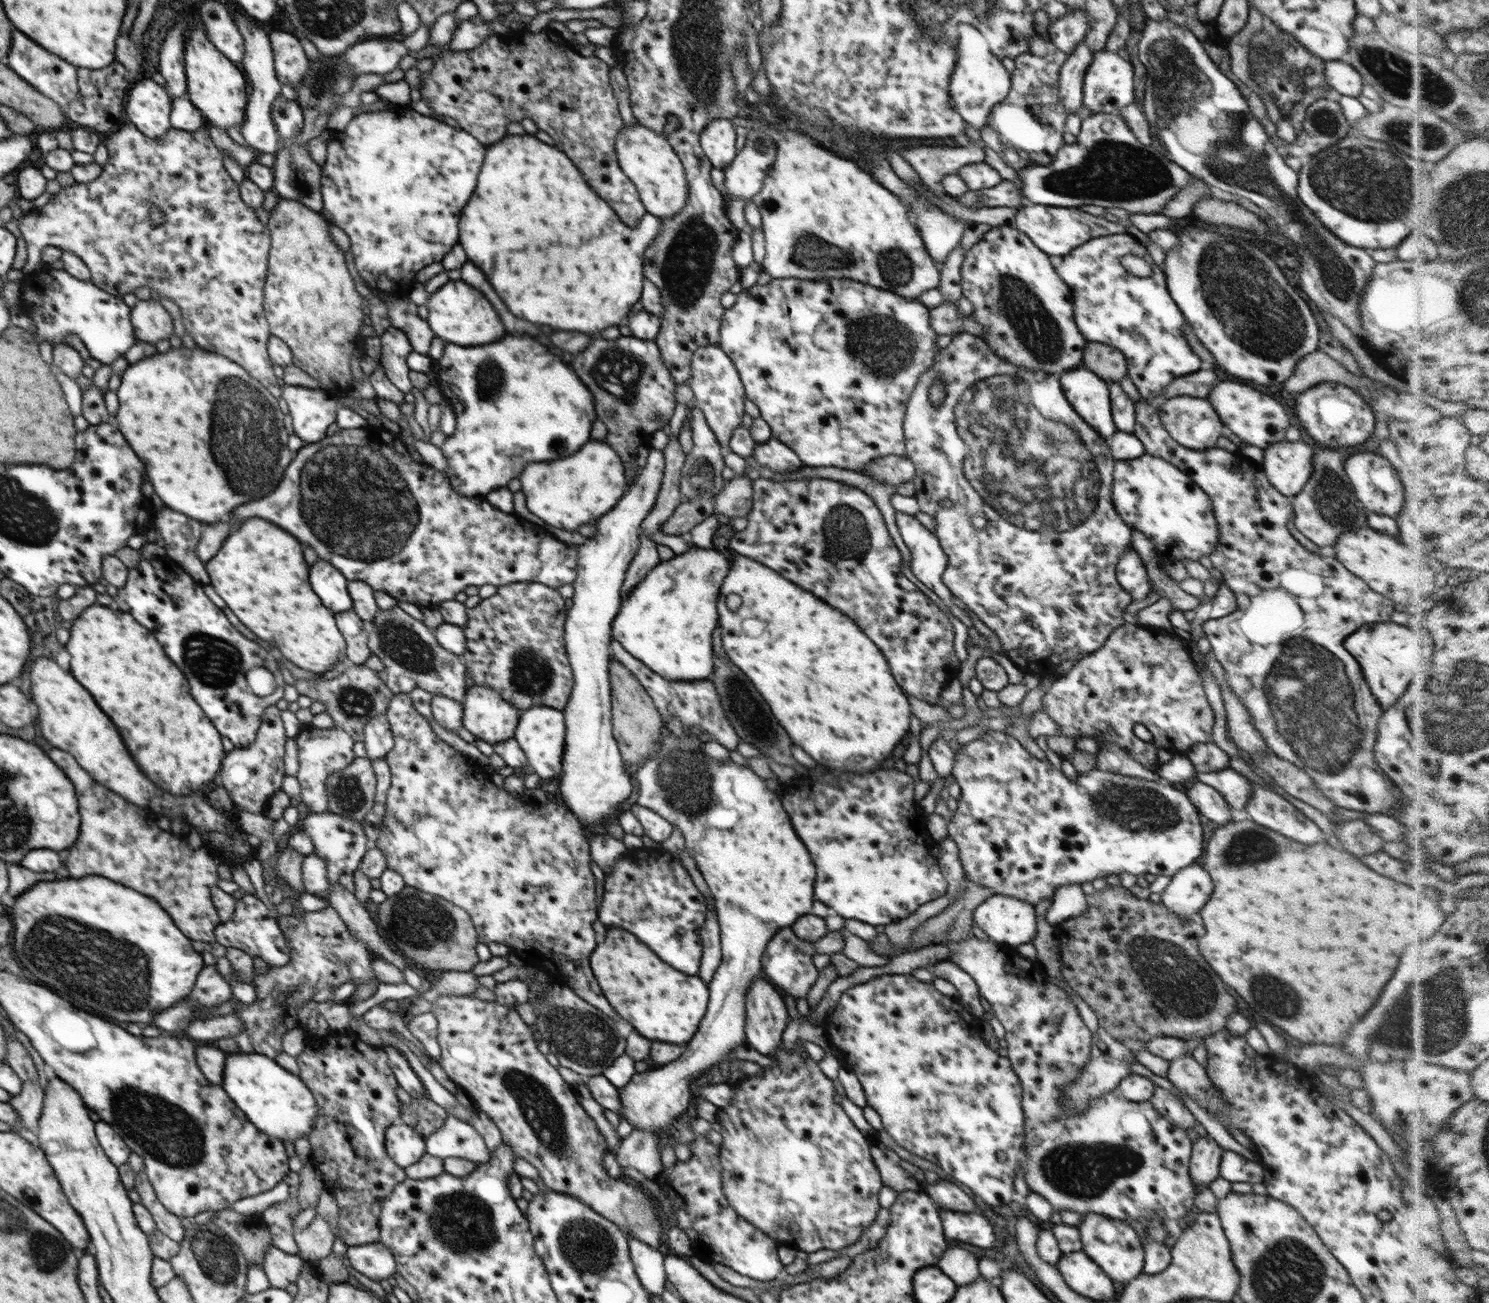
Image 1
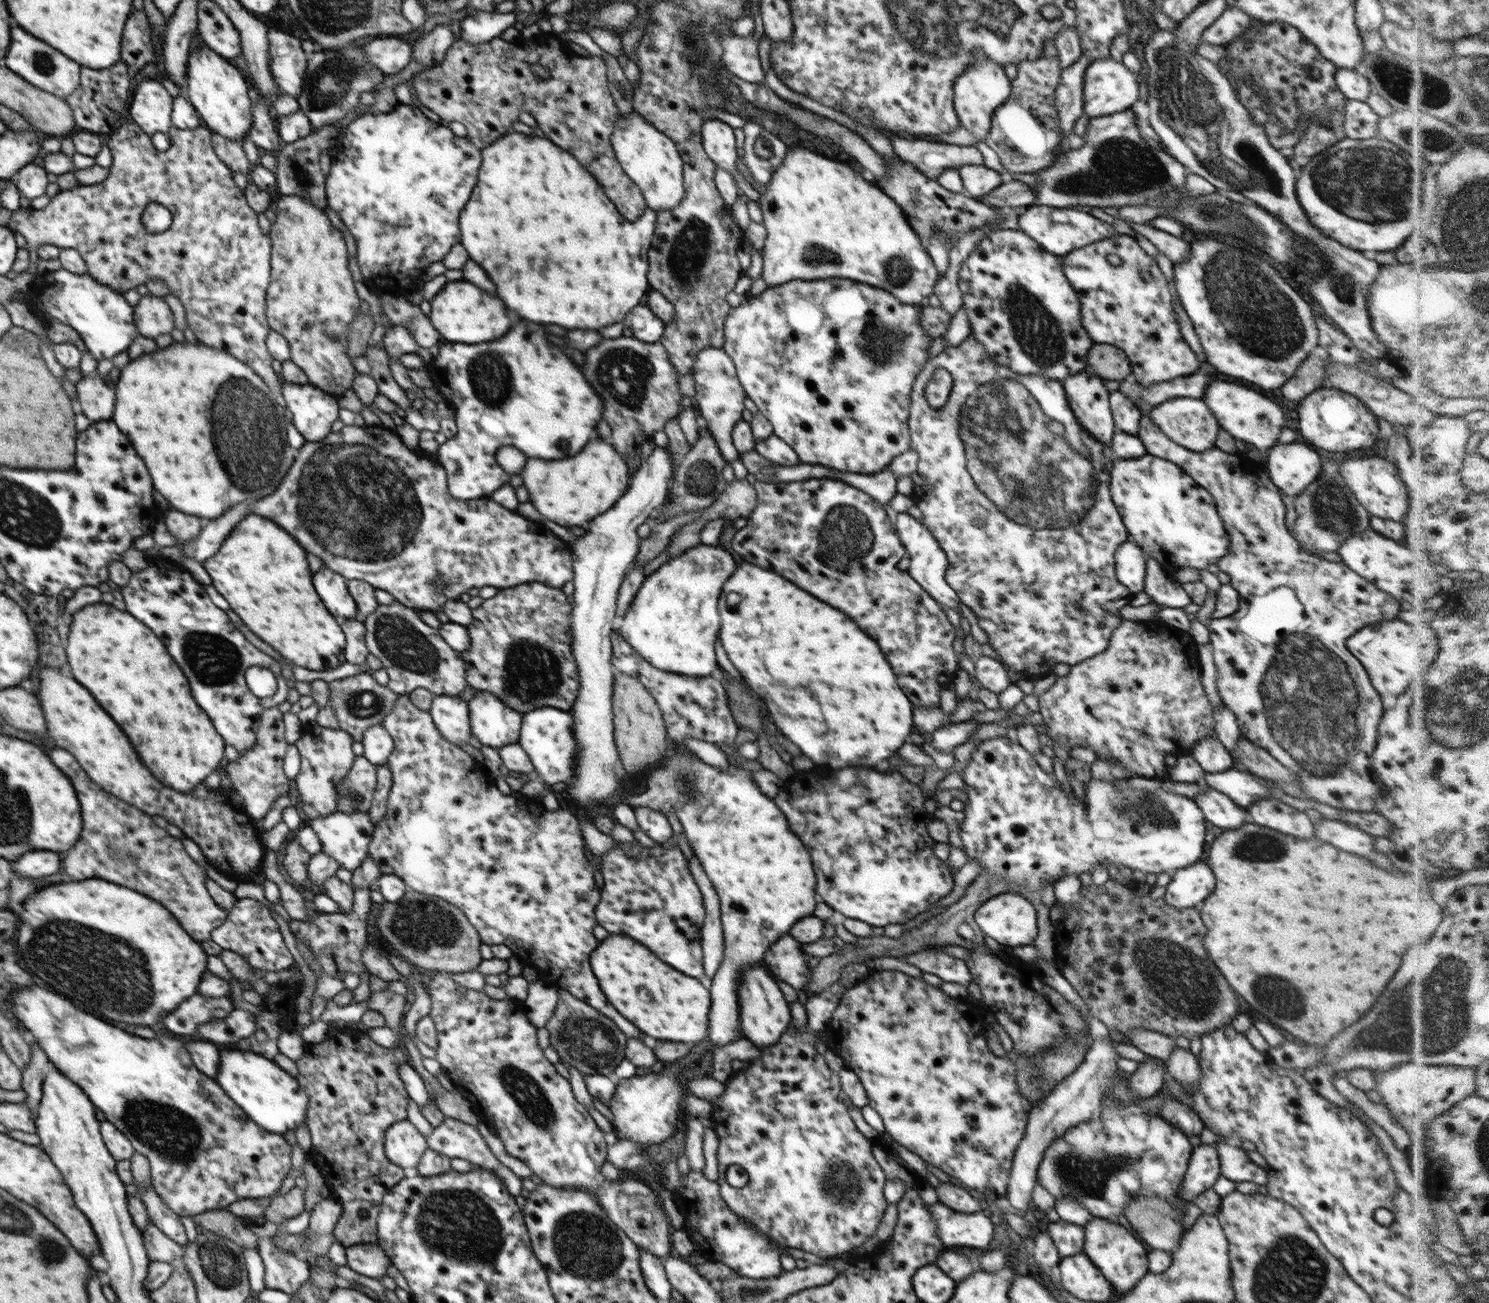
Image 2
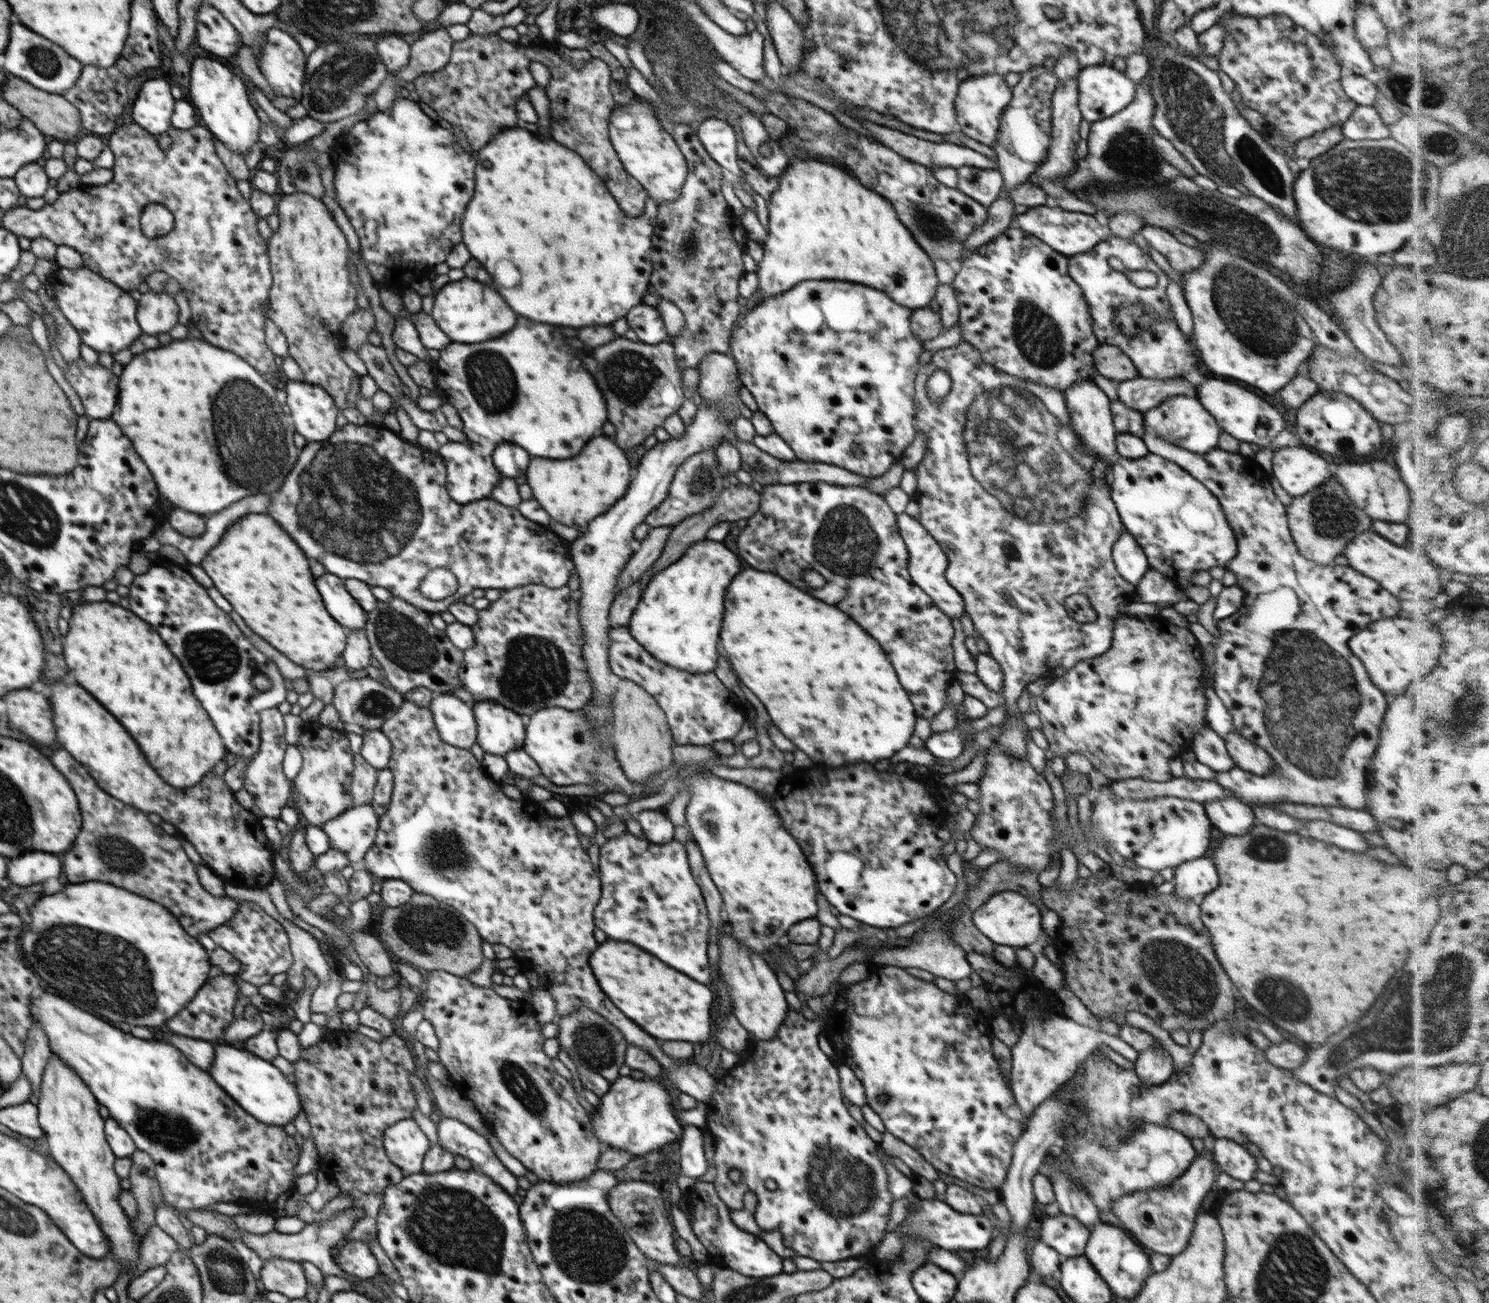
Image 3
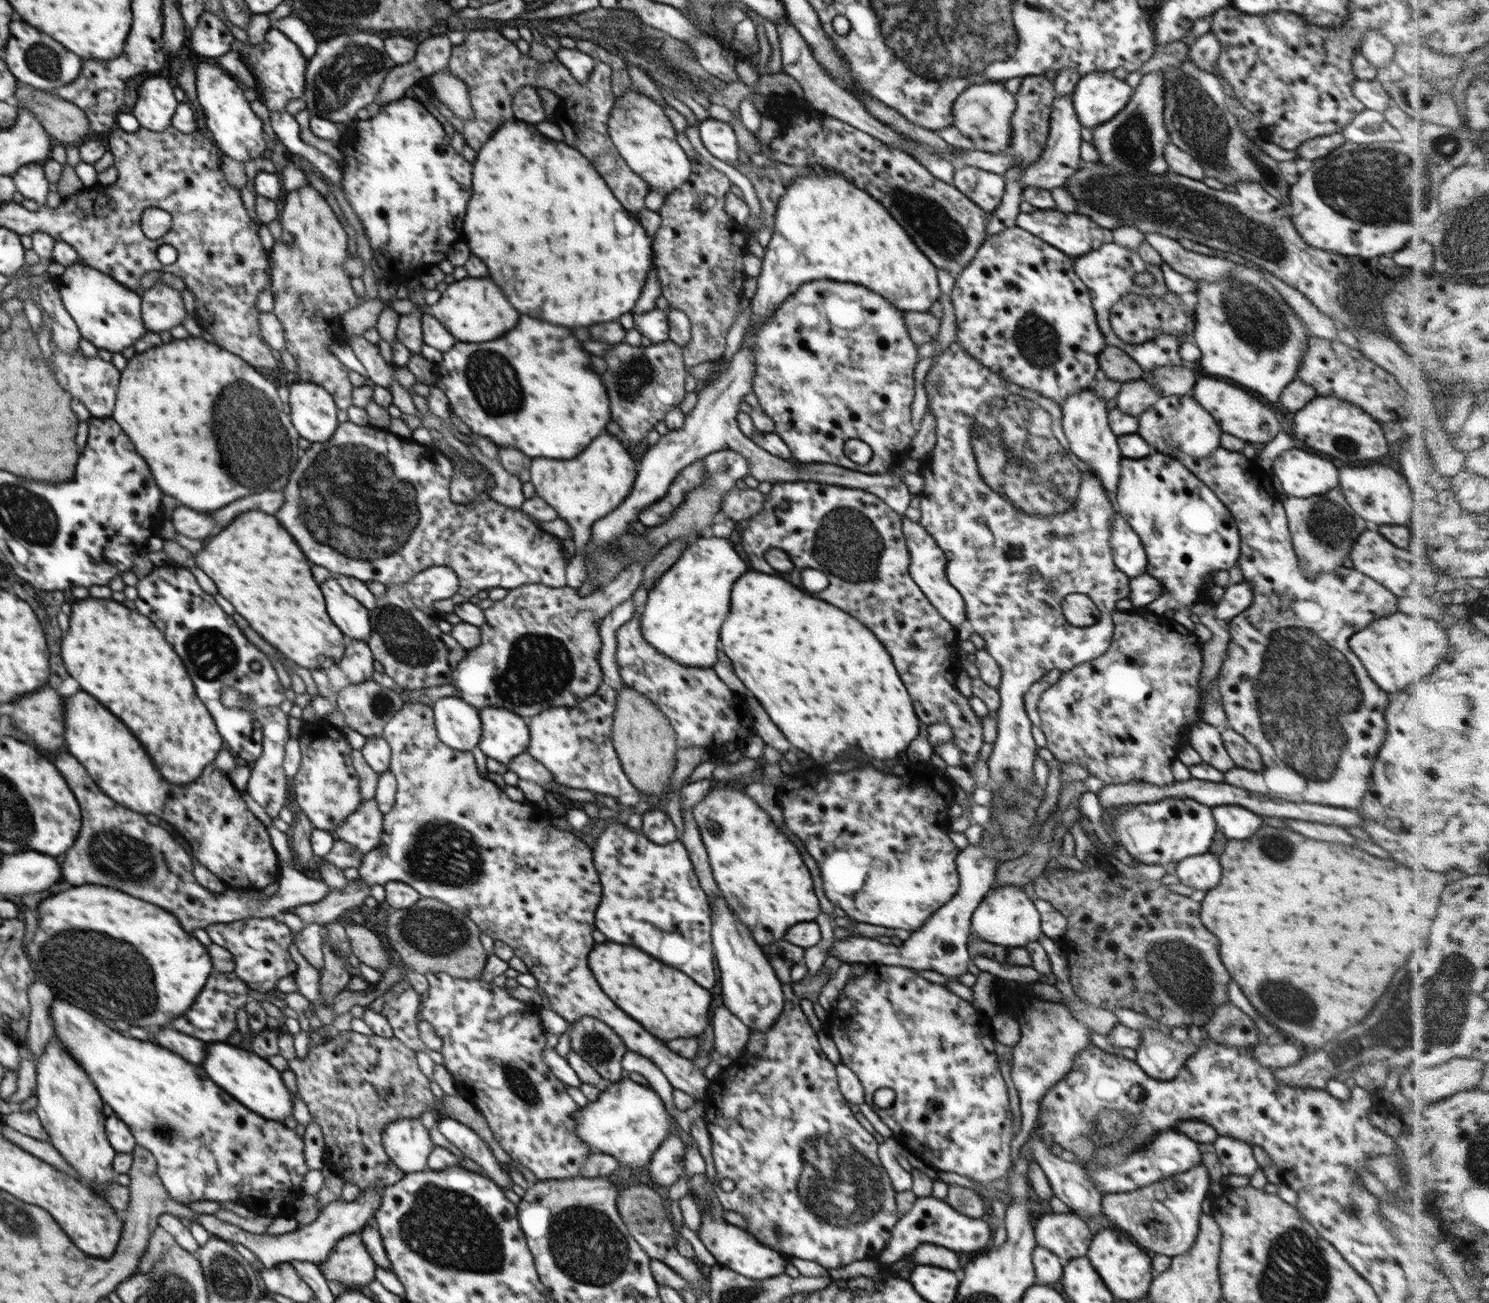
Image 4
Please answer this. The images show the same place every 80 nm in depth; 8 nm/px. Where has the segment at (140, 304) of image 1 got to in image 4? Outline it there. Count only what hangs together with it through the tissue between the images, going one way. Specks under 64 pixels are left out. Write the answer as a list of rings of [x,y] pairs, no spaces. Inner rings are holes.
[[[162,281],[155,283],[143,293],[142,317],[144,327],[153,333],[182,325],[187,317],[182,293]]]

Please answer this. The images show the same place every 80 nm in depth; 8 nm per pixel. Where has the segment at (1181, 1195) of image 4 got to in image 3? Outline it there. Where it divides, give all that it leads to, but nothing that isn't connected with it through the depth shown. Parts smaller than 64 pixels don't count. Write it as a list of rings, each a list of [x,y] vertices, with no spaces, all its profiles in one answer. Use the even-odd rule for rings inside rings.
[[[1202,1152],[1172,1186],[1124,1195],[1111,1202],[1112,1214],[1122,1221],[1123,1228],[1143,1247],[1171,1257],[1180,1254],[1188,1246],[1203,1199],[1216,1180],[1214,1159],[1212,1152]]]

